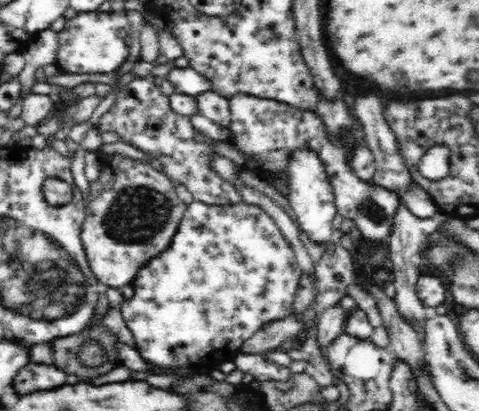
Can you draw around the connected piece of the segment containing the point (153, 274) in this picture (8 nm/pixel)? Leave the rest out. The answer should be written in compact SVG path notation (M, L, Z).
M194 200L193 203L187 205L178 228L172 235L167 247L137 268L130 283L130 286L133 287L133 297L129 297L129 299L124 297L120 312L130 335L133 337L135 349L154 373L165 374L165 371L189 369L191 371L201 370L202 372L202 366L208 361L233 362L247 339L257 335L267 323L282 320L291 314L302 272L297 263L296 251L293 250L292 243L289 242L287 236L281 232L281 228L277 226L275 220L264 208L257 204L247 203L245 200L226 205L208 204Z

